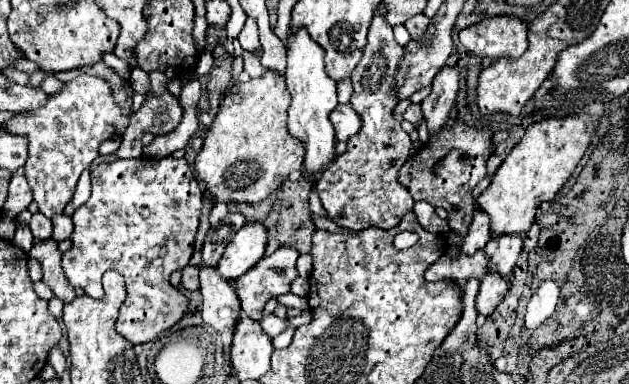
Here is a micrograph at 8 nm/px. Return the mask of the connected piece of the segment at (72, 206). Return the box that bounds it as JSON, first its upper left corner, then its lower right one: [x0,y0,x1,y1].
[64,167,91,216]

